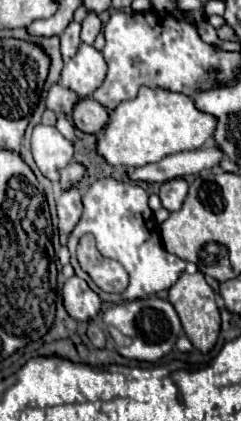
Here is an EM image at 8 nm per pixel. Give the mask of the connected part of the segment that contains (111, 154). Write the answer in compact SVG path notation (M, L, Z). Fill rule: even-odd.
M142 86L136 100L120 102L112 112L110 120L96 136L96 150L110 166L136 168L150 162L158 162L168 154L196 150L212 136L216 118L200 112L190 96Z

